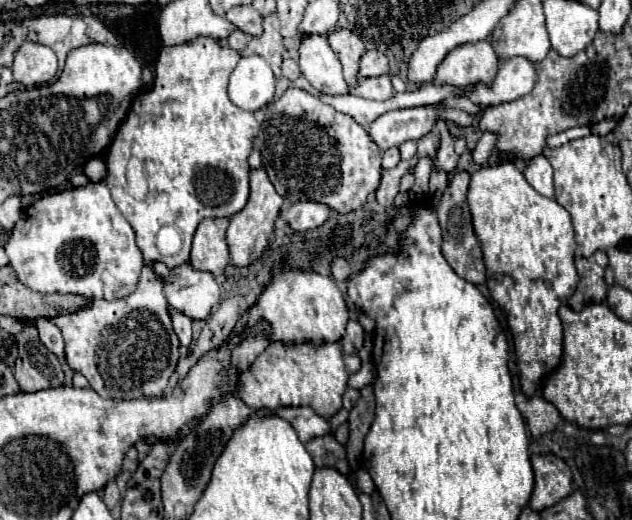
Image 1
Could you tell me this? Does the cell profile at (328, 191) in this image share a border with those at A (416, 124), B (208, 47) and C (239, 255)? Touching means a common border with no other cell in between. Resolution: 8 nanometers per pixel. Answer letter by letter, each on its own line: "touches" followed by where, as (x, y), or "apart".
A: touches (374, 141)
B: touches (258, 132)
C: touches (271, 182)

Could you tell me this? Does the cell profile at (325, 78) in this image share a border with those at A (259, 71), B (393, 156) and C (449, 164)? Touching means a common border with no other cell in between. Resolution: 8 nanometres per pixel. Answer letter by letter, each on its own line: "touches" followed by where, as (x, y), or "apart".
A: apart
B: apart
C: apart

